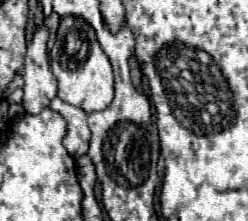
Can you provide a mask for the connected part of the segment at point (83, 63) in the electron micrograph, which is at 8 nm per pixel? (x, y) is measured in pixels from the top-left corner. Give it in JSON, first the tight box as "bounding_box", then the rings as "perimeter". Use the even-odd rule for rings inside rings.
{"bounding_box":[51,19,113,113],"perimeter":[[[61,19],[51,49],[51,71],[57,77],[57,97],[87,113],[103,111],[113,101],[113,69],[101,51],[93,29],[83,19]]]}

